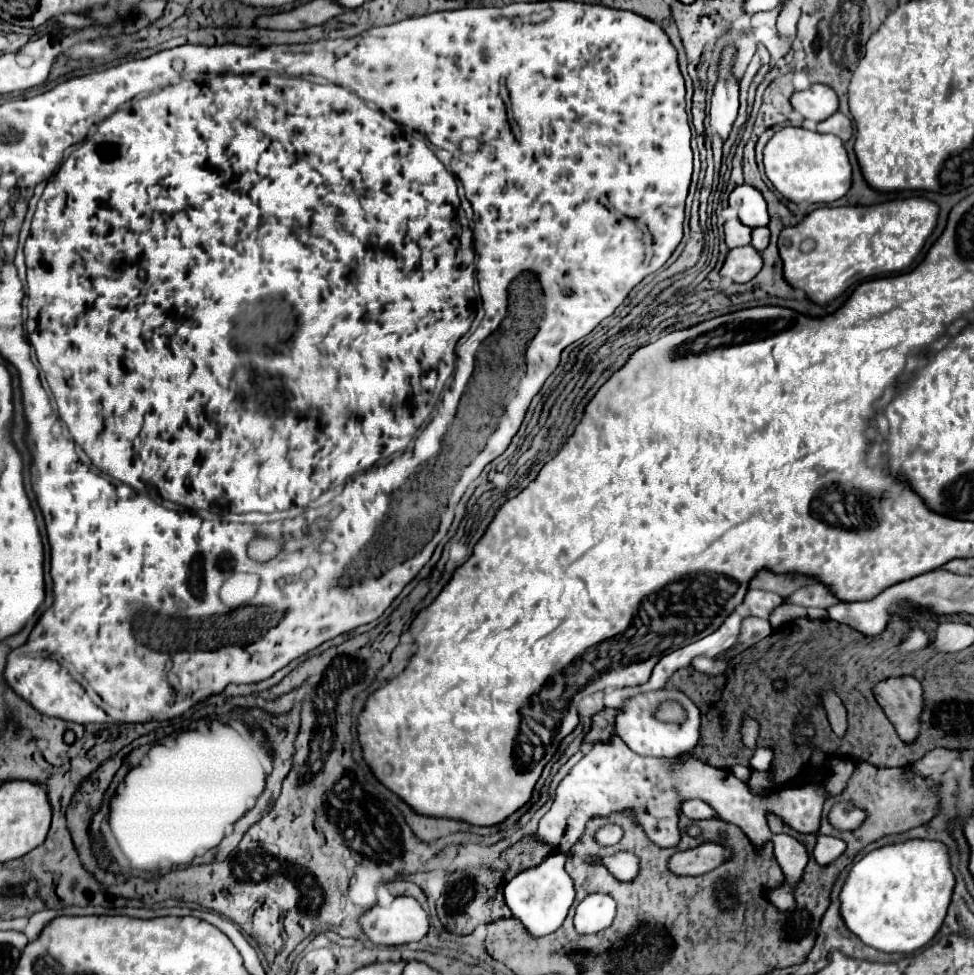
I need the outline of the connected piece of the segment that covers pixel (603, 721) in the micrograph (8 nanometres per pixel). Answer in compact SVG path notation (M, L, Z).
M605 709L601 715L595 715L593 727L587 733L587 741L605 741L613 733L613 711Z

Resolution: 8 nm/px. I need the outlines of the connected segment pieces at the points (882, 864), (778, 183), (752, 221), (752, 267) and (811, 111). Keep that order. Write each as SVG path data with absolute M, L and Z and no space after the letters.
M907 839L889 843L869 851L853 865L841 891L841 917L865 945L885 953L913 953L937 935L953 889L951 855L943 841Z
M783 127L763 151L765 173L775 189L793 203L833 203L847 195L853 181L853 167L845 143L835 135L809 131L803 127Z
M741 185L737 187L731 195L729 195L729 205L737 211L739 219L747 225L747 227L761 227L769 223L769 215L767 215L767 203L763 199L763 195L749 185Z
M745 245L729 251L721 275L733 279L735 283L747 283L761 271L761 267L763 259L759 251L755 251L751 245Z
M813 85L807 91L793 93L791 105L805 119L819 123L831 117L839 109L839 97L829 85Z

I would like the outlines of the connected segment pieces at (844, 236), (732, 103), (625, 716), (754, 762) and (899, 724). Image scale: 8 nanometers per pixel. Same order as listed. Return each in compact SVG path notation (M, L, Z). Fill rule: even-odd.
M905 197L877 205L815 209L805 221L795 227L785 227L779 235L785 279L795 289L803 289L811 301L823 305L863 279L907 269L933 233L937 217L939 205L925 197Z
M725 47L721 69L719 69L719 83L713 89L711 97L711 129L715 135L719 135L723 141L729 137L733 121L737 119L739 109L739 85L731 77L731 65L735 59L735 49Z
M657 689L657 691L647 691L639 693L635 697L629 697L625 705L621 707L621 713L615 719L615 733L641 757L677 757L689 749L693 749L701 737L701 713L697 711L697 705L679 689ZM665 699L675 699L685 705L687 709L687 721L683 725L673 725L673 723L659 723L653 713L657 705Z
M757 748L750 761L750 768L757 771L765 771L770 767L774 752L772 748Z
M895 677L877 683L877 701L903 743L917 739L915 709L923 709L921 683L915 677Z

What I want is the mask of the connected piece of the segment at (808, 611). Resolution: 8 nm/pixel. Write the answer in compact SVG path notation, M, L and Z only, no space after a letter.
M783 603L781 607L777 607L777 611L773 611L773 615L769 615L769 623L773 627L773 631L777 629L777 625L785 625L793 620L801 617L811 619L827 619L828 614L825 609L804 608L794 604Z

